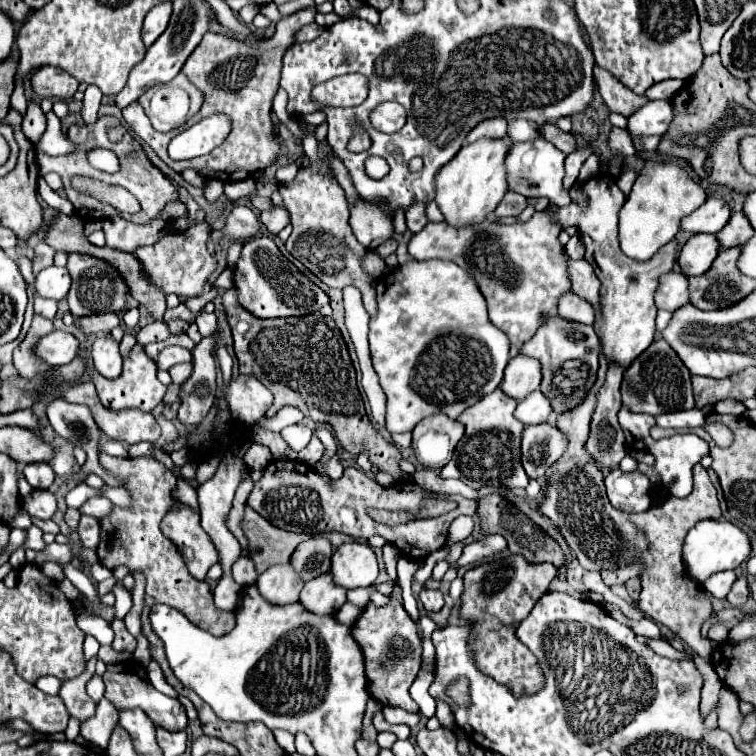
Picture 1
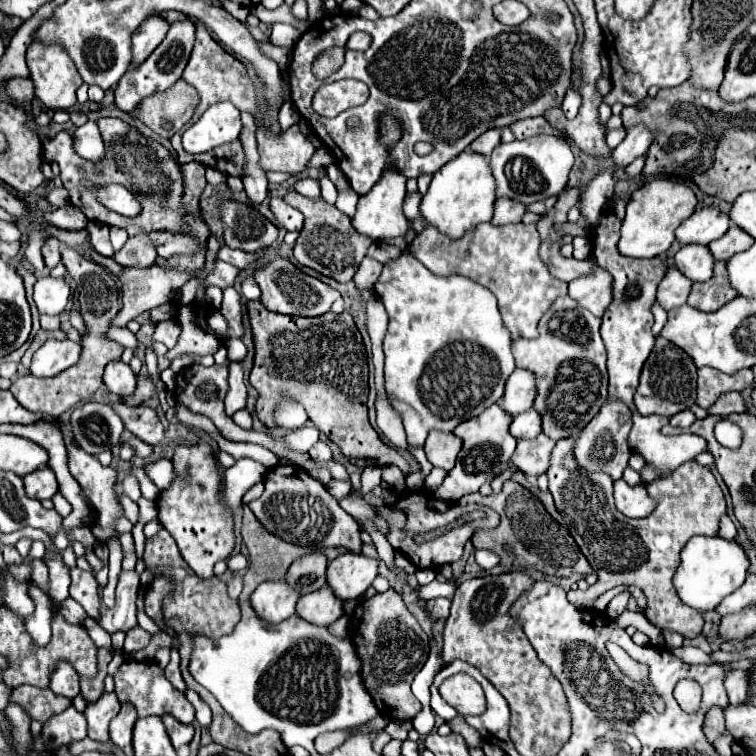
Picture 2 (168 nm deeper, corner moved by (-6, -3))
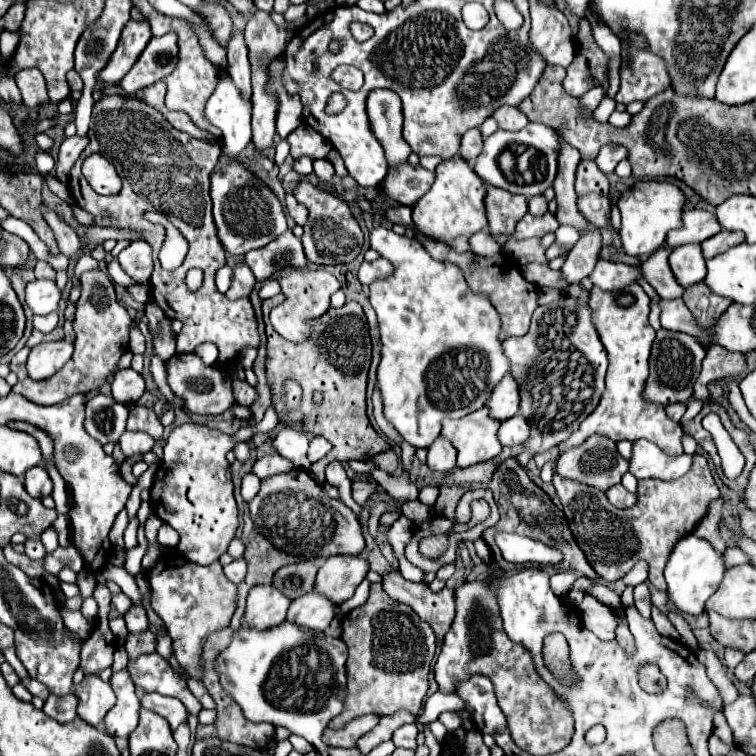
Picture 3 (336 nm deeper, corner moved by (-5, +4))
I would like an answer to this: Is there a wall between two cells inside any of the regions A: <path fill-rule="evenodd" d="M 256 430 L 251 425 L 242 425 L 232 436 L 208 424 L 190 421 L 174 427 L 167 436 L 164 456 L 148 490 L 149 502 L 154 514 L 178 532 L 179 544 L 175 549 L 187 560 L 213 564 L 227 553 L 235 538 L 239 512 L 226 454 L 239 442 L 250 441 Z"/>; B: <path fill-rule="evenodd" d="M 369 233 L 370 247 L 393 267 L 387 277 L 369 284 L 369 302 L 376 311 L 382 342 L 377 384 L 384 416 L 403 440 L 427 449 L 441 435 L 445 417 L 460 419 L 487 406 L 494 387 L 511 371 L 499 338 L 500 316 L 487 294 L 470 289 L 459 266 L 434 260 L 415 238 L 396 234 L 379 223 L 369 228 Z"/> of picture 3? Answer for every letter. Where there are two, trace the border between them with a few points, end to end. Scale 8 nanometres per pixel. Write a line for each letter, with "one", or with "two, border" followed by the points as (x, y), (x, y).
A: one
B: one

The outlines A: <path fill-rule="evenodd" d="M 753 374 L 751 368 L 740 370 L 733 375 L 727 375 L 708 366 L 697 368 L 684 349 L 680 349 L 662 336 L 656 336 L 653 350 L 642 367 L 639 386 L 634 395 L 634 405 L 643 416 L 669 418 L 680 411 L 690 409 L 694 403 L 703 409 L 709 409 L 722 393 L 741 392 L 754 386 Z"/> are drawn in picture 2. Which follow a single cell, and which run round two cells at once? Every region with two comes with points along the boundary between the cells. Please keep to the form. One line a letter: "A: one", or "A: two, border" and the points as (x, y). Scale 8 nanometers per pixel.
A: two, border (698, 368), (697, 385), (696, 402)

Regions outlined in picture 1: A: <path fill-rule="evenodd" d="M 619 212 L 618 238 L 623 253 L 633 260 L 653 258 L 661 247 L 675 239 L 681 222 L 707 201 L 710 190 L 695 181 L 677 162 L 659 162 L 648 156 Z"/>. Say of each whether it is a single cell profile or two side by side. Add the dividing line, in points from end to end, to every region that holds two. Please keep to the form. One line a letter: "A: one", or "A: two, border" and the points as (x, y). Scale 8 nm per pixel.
A: one

